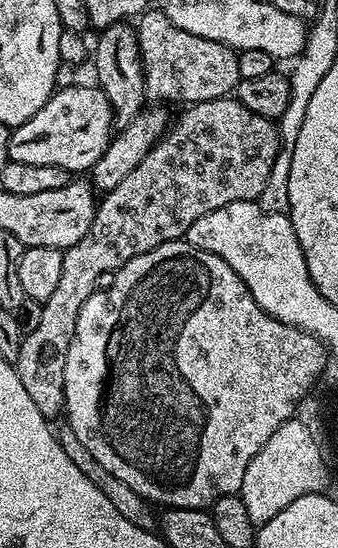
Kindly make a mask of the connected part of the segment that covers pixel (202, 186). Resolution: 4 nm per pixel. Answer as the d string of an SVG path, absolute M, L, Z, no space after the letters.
M230 96L192 104L183 107L179 112L182 113L176 116L166 135L155 142L152 150L148 150L144 162L140 162L136 170L129 172L124 182L120 182L120 186L105 193L97 201L94 221L92 226L88 226L88 234L84 234L84 238L80 238L76 246L63 251L64 270L60 274L60 283L56 285L55 292L42 301L40 322L36 325L36 330L25 333L22 337L16 367L20 382L24 382L24 390L28 390L28 398L36 402L36 410L40 410L42 416L58 418L63 415L66 407L64 362L76 330L78 312L96 291L96 278L104 271L117 272L132 258L164 242L183 239L196 222L196 218L204 218L204 214L212 214L212 210L220 210L220 206L228 206L241 200L257 201L264 190L264 182L268 182L268 174L272 174L272 166L276 162L280 147L275 121L260 114L252 114L248 106Z

